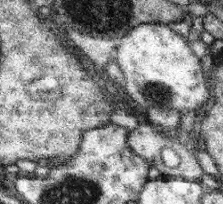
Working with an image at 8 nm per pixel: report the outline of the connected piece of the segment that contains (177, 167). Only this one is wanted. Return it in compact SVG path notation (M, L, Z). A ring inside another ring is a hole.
M150 121L140 124L128 137L132 152L147 158L163 177L200 181L204 169L196 158L196 148L180 145L178 137L164 137Z

